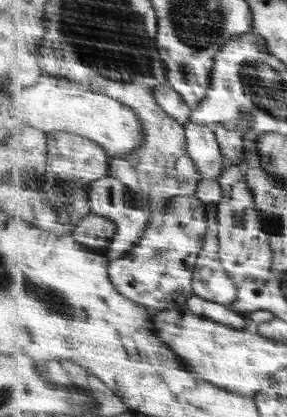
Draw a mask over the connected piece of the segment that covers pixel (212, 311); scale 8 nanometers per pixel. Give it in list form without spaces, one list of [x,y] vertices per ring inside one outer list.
[[[197,294],[191,297],[188,301],[187,309],[203,318],[217,321],[218,323],[235,327],[236,329],[247,329],[253,327],[253,325],[247,323],[249,318],[239,316],[230,306],[208,300]]]

